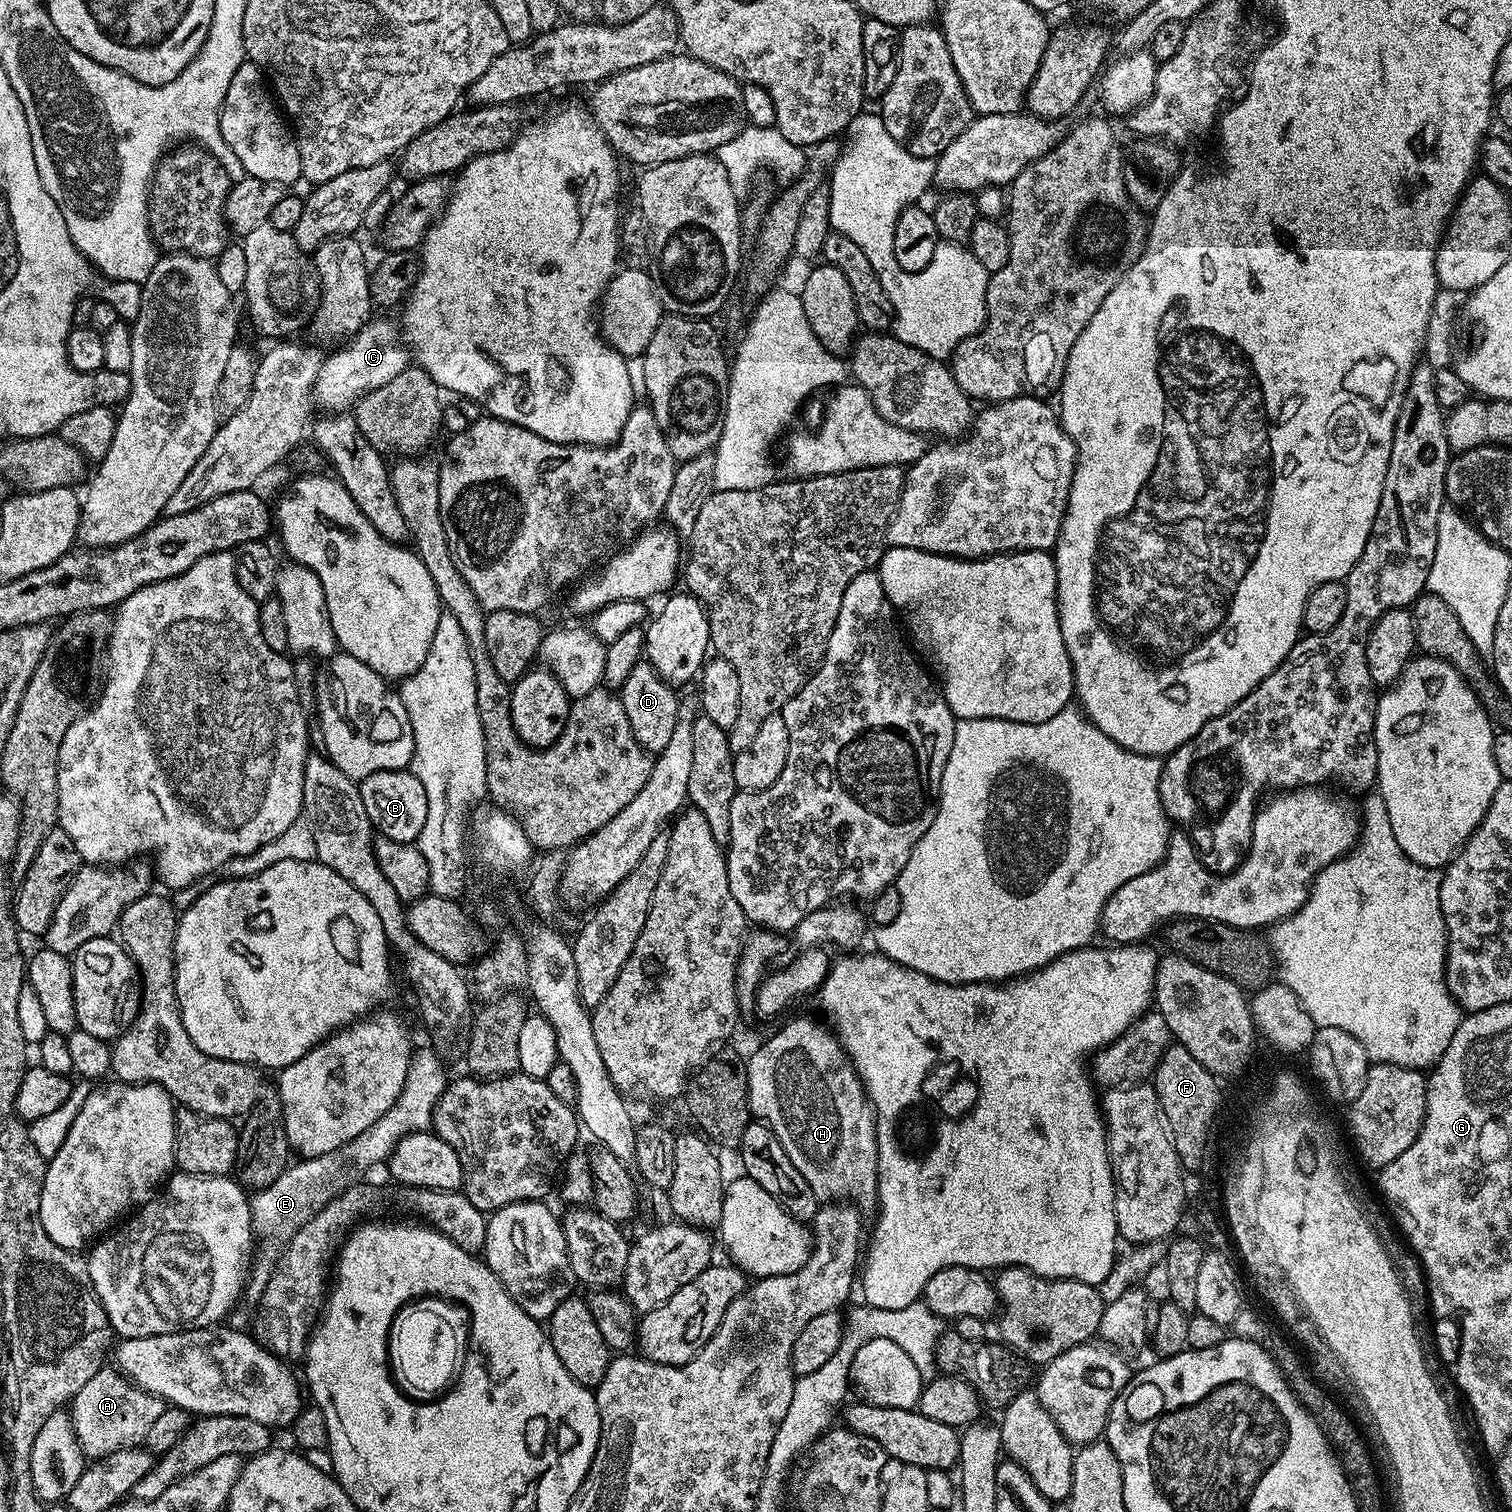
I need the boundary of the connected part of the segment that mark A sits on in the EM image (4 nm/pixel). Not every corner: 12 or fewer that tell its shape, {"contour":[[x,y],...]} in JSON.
{"contour":[[101,1367],[70,1401],[89,1461],[143,1445],[166,1407]]}

